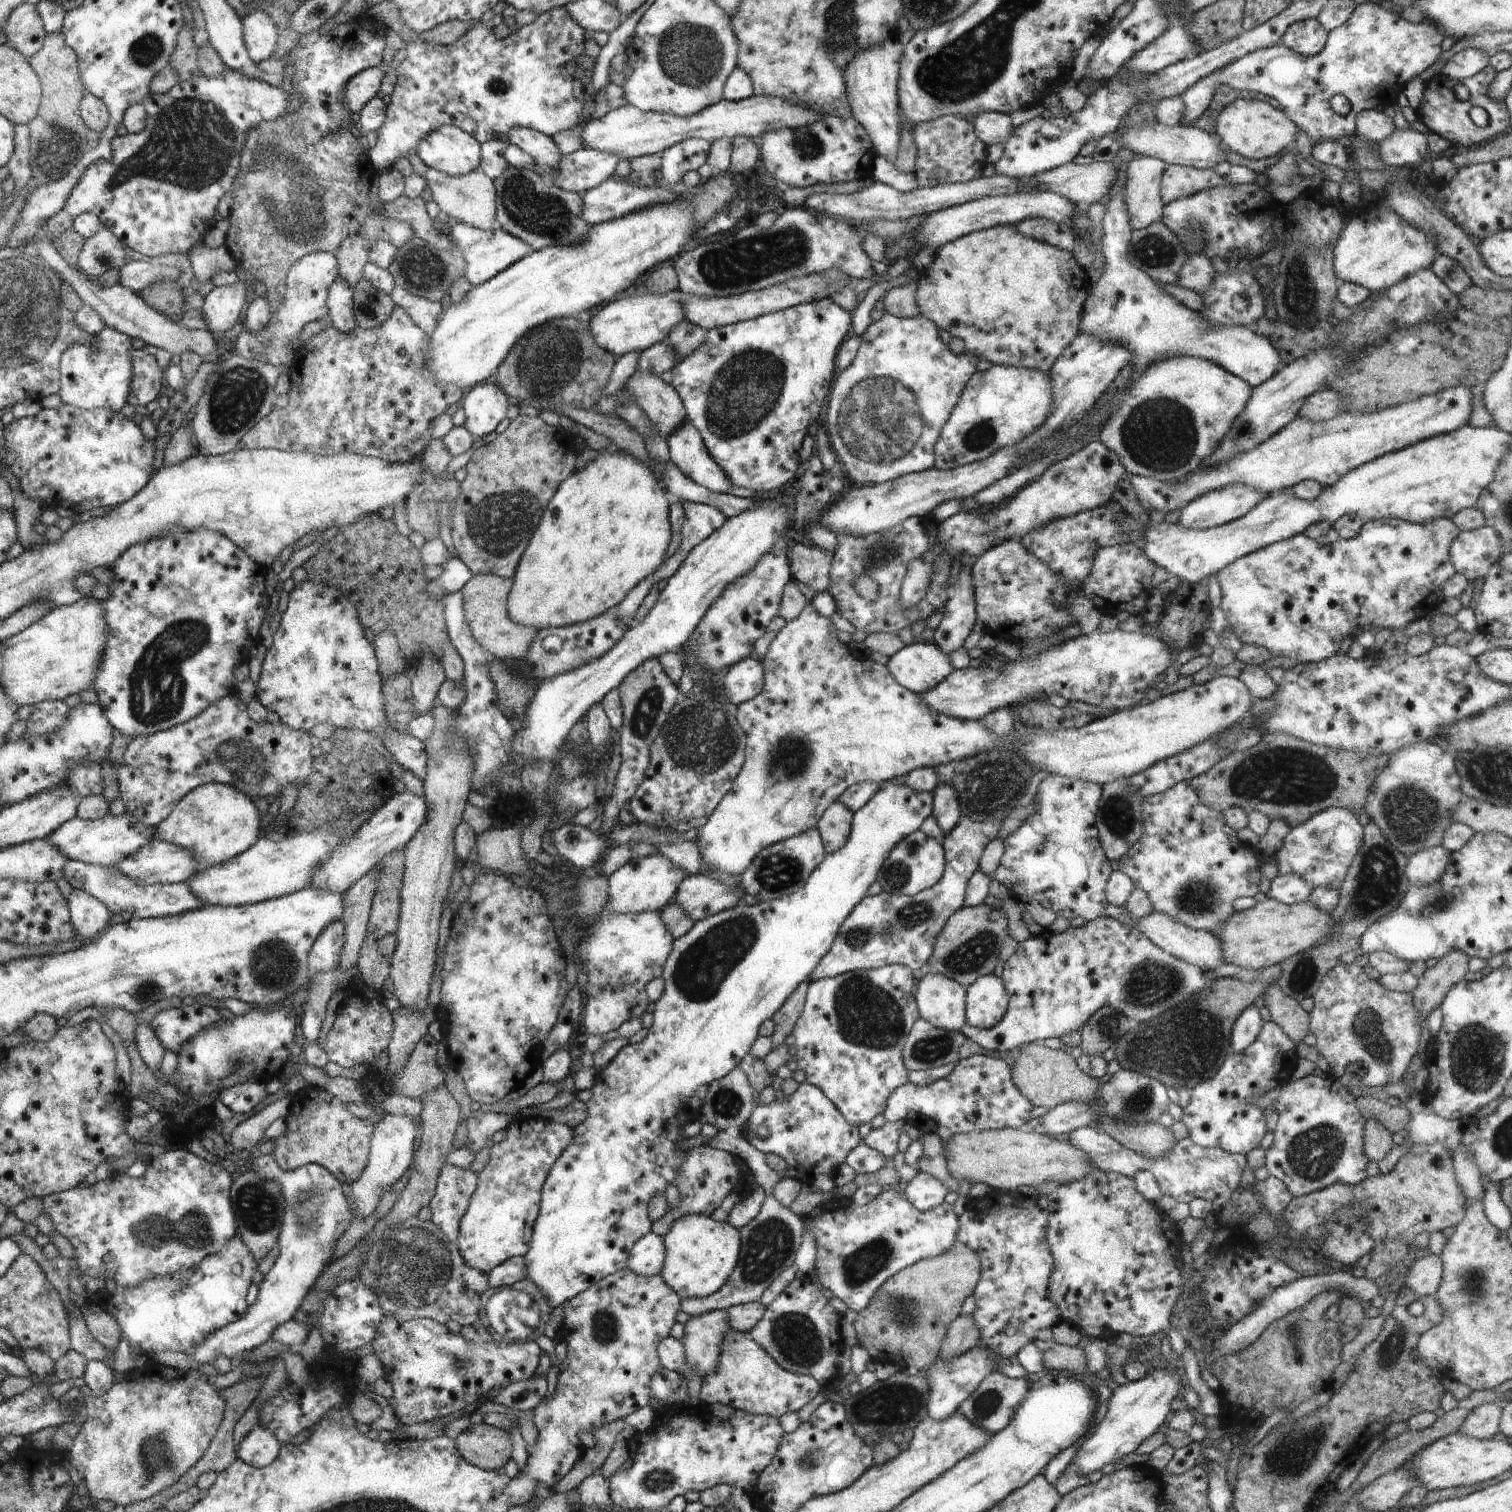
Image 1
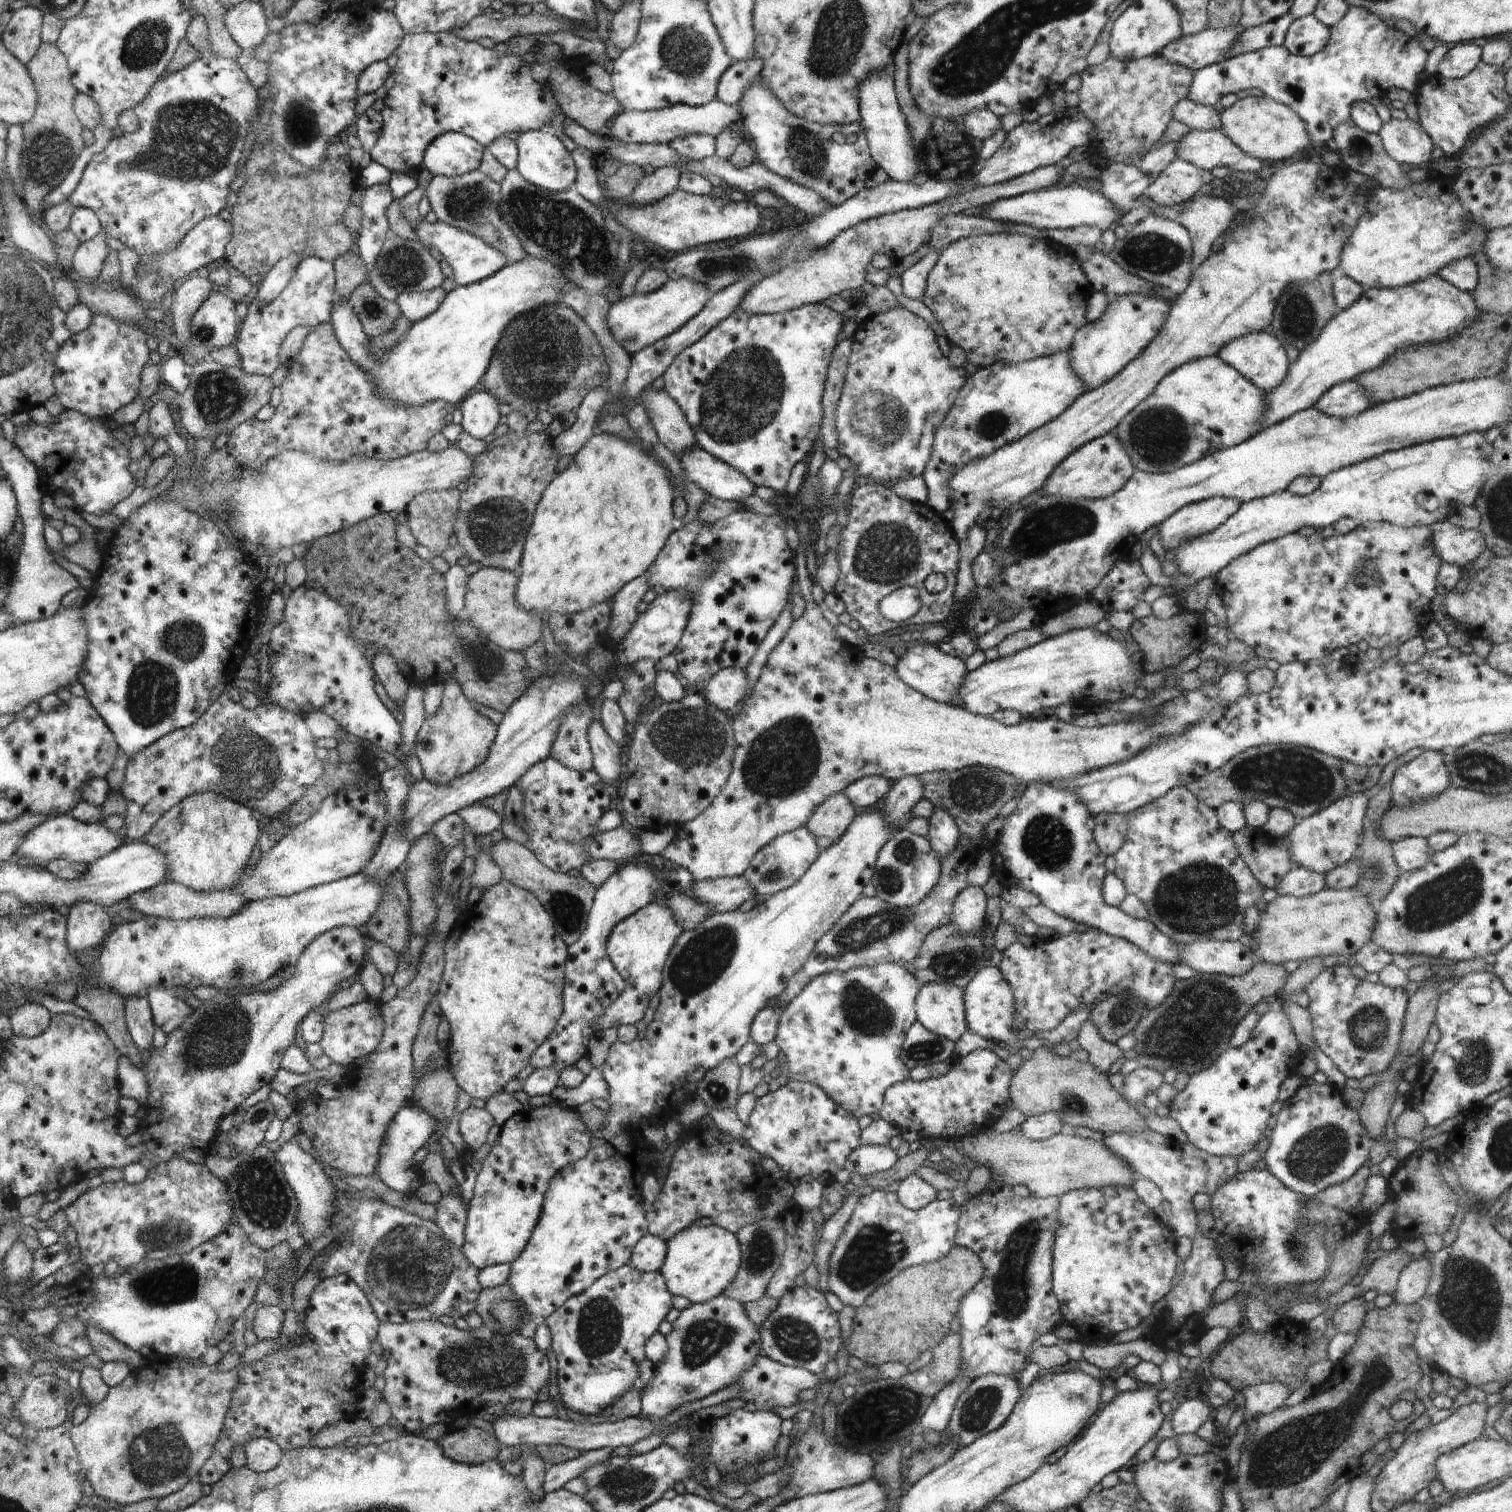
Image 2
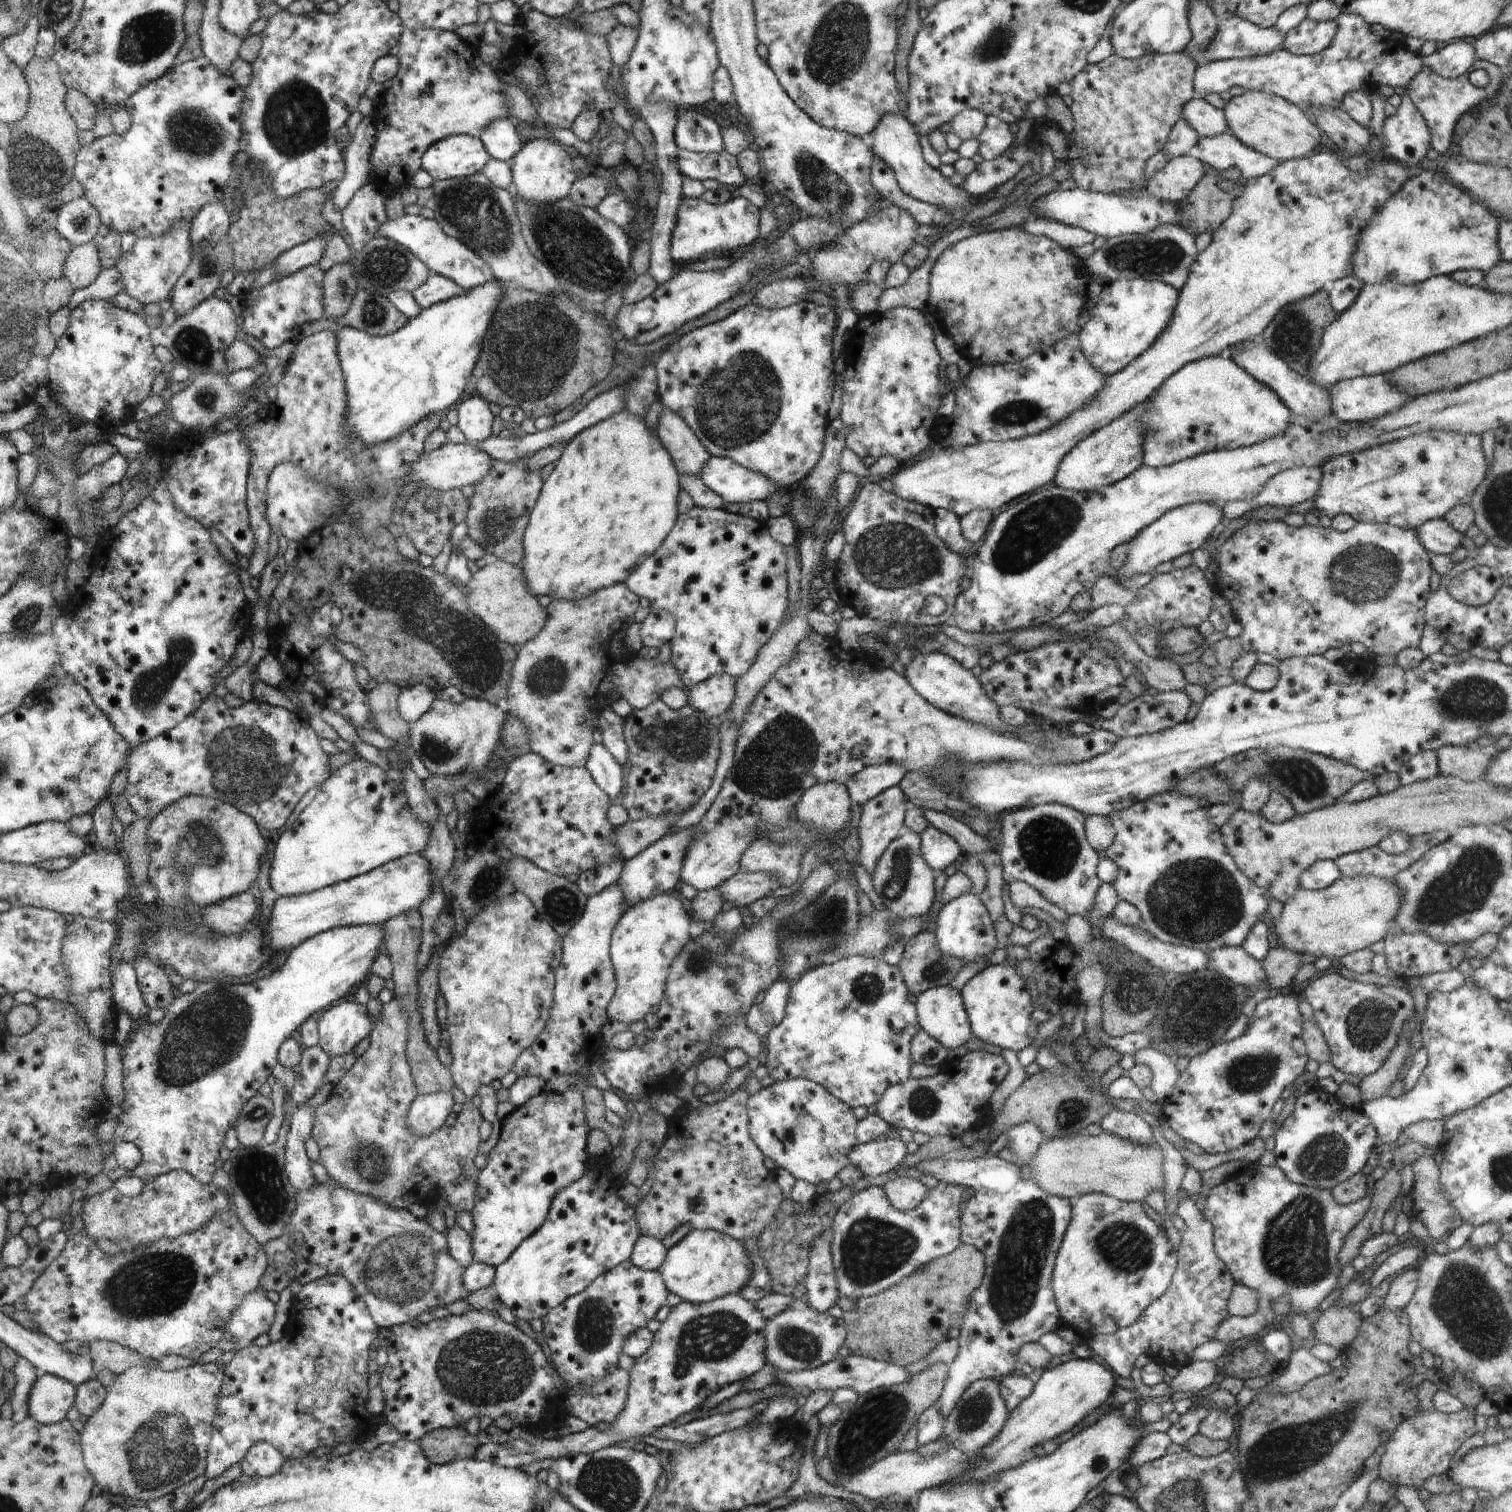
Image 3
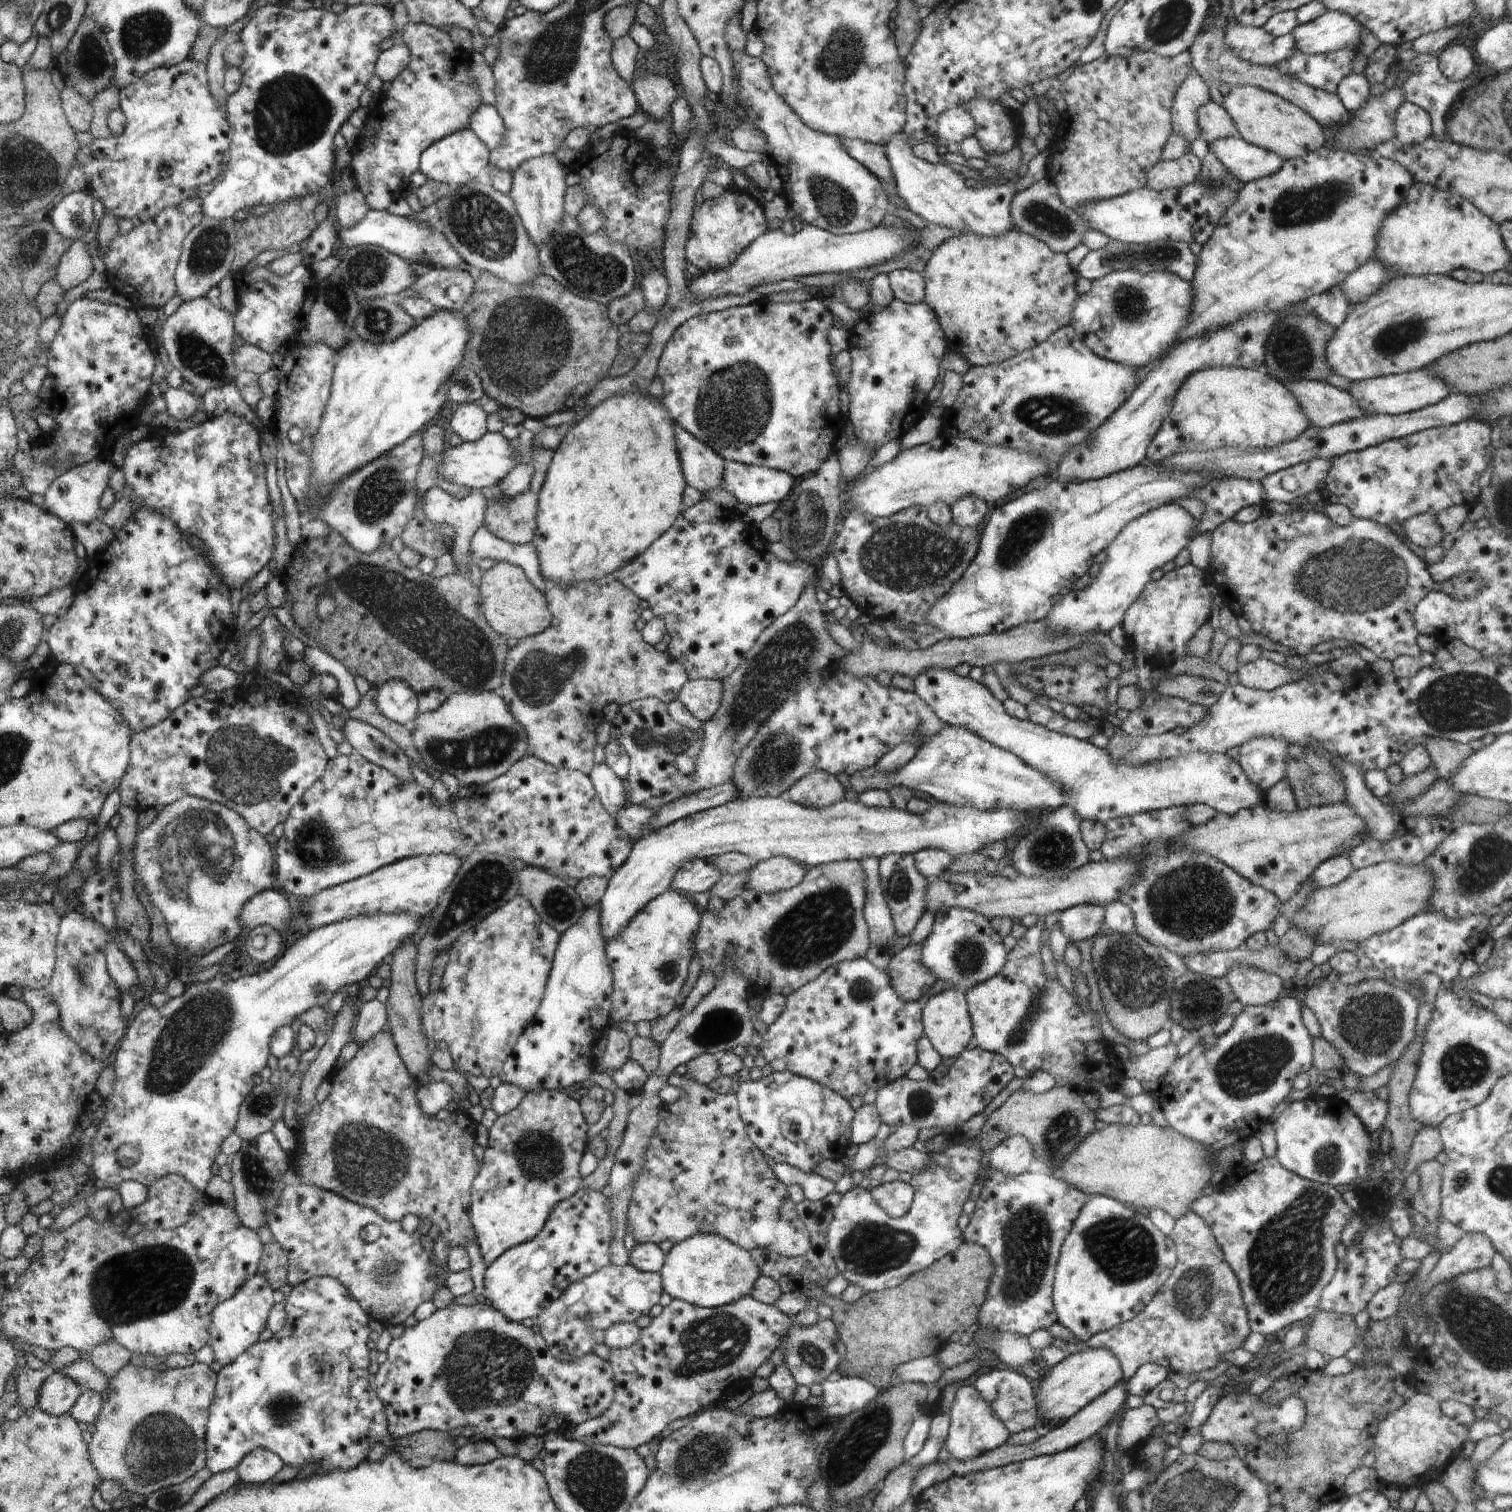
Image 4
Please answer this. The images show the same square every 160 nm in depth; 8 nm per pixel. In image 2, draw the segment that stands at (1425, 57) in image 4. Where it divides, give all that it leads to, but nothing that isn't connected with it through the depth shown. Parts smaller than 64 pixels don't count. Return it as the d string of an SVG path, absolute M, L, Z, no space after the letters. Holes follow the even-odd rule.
M1478 62L1470 74L1460 79L1446 79L1438 74L1424 77L1414 96L1419 124L1446 156L1462 151L1470 133L1492 120L1502 119L1510 107L1503 66L1490 66L1484 62Z

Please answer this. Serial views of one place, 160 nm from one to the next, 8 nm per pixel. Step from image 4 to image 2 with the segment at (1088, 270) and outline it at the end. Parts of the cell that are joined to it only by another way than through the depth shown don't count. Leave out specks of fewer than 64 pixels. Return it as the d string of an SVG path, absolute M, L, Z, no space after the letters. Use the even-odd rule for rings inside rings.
M1154 213L1130 227L1125 238L1117 239L1108 256L1128 274L1134 274L1158 288L1168 288L1174 297L1182 295L1192 277L1193 247L1190 234L1176 220Z

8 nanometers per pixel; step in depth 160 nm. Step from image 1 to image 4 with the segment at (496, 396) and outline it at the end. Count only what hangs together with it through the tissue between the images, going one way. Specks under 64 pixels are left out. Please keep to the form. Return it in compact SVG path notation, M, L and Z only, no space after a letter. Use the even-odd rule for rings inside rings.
M477 403L464 404L454 408L450 420L450 432L457 434L462 441L478 441L484 434L487 432L486 422L487 422L487 413L481 408Z

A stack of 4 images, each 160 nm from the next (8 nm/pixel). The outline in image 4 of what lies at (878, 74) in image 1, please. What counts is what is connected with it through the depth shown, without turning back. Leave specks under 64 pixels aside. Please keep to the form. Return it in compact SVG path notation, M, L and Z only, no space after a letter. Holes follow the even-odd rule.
M904 133L892 136L885 150L897 194L906 209L918 215L918 218L919 216L924 218L930 224L952 228L958 232L958 235L971 233L986 238L1002 236L1013 227L1009 212L1012 196L1047 177L1048 164L1050 164L1050 154L1046 149L1037 156L1026 158L1023 173L1017 181L1009 181L1000 186L983 185L974 189L966 186L963 176L952 170L947 163L931 164L916 158L914 147Z

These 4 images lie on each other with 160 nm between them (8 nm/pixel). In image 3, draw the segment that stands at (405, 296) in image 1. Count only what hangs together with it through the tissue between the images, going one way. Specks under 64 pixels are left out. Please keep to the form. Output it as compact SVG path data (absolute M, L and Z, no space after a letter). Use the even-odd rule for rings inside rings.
M430 273L428 280L422 282L411 294L414 296L418 306L423 310L430 306L440 304L452 296L462 294L464 288L455 284L450 278L437 273Z

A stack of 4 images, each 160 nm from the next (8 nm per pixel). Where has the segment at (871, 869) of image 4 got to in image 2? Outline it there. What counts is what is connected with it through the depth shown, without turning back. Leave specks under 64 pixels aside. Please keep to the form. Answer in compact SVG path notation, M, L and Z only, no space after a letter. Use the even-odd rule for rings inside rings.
M905 776L893 783L886 794L883 808L884 816L890 820L890 824L898 826L898 830L904 829L908 822L912 808L924 796L924 784L918 776Z

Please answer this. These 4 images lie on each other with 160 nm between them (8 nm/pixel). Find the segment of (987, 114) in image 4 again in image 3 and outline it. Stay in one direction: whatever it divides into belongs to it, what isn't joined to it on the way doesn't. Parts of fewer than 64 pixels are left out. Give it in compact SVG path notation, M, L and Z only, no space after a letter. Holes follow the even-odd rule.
M986 115L986 126L977 137L979 144L978 159L984 161L996 160L1002 156L1006 150L1013 147L1015 136L1010 133L1009 125L996 118L996 116Z

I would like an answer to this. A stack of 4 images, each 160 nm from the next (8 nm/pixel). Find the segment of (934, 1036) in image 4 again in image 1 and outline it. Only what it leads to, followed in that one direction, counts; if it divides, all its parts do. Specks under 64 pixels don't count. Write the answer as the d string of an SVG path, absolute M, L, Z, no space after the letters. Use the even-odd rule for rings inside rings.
M924 970L924 975L917 982L915 1001L919 1016L935 1027L944 1030L959 1031L967 1022L965 1017L966 989L955 980L937 972Z

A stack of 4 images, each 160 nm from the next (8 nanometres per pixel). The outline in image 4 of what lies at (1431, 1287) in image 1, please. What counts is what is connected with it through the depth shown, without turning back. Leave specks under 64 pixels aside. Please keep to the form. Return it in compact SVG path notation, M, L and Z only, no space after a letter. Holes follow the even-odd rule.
M1398 1279L1378 1290L1365 1307L1369 1320L1382 1321L1395 1316L1406 1289L1405 1279Z

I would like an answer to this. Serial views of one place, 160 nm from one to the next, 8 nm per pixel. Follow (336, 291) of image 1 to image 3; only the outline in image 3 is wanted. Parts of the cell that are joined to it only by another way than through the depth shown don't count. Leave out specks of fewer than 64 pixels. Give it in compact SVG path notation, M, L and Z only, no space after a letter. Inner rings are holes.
M498 281L483 287L464 291L440 304L424 309L397 332L383 336L369 336L356 328L344 327L338 332L338 356L343 368L347 390L348 413L346 430L350 436L366 446L376 446L394 440L402 432L415 427L420 420L436 412L448 410L462 396L470 384L468 376L475 370L483 348L484 336L491 325L492 316L502 298L502 284Z

